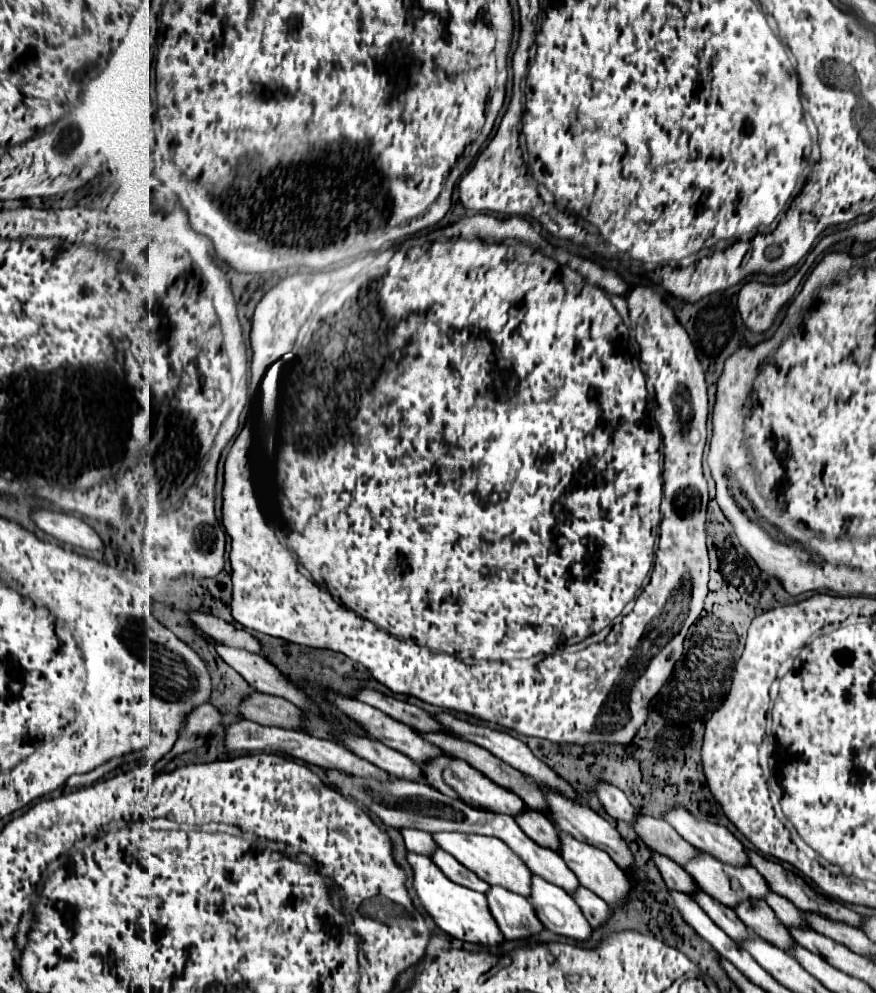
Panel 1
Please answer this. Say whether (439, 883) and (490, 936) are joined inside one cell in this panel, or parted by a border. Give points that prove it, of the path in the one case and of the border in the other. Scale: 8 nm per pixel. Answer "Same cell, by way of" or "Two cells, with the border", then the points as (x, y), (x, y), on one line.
Same cell, by way of (491, 934)

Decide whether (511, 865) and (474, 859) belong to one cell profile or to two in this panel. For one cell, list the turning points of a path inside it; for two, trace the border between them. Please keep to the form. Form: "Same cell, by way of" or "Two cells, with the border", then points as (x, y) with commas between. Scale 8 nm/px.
Same cell, by way of (492, 864)

